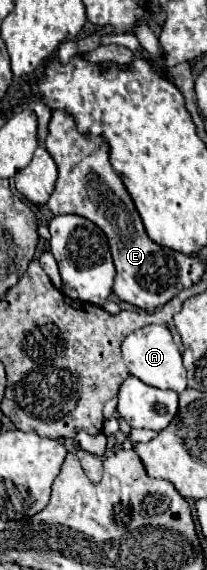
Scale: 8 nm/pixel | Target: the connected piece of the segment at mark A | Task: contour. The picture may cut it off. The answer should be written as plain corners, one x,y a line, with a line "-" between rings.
147,325
139,331
133,331
131,335
125,337
125,341
121,345
121,353
123,353
123,361
129,369
129,373
135,375
137,379
141,379
143,383
147,383
151,387
159,387
159,389
173,389
177,393
181,393
187,387
183,359
181,359
177,345
173,343
173,337
167,327

